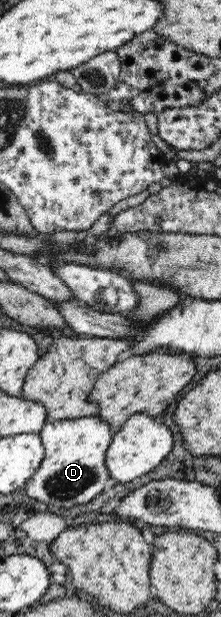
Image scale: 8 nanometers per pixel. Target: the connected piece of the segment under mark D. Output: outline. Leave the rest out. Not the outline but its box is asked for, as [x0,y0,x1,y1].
[22,416,113,508]

